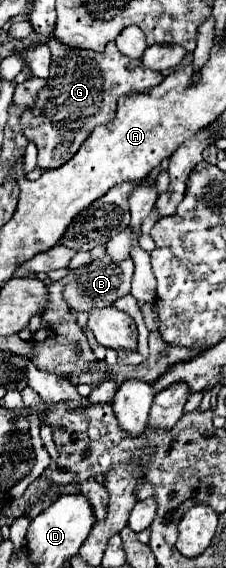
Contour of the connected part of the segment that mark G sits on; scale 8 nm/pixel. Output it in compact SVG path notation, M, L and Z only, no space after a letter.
M53 35L49 37L47 45L53 61L45 89L41 89L37 95L33 109L21 113L19 123L27 141L35 143L39 149L37 167L41 171L65 165L79 151L93 127L113 119L115 103L121 95L155 87L165 79L163 73L143 67L141 59L121 55L115 41L107 43L105 51L101 53L91 49L69 49L69 45L61 45Z

